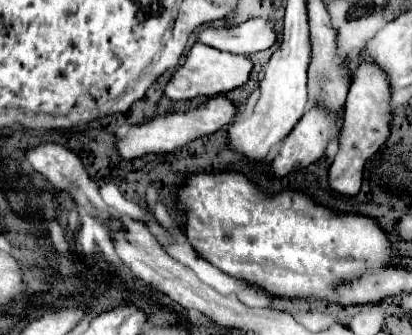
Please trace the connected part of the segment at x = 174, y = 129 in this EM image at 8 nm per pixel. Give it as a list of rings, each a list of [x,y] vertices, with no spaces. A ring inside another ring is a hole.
[[[225,93],[215,95],[215,97],[207,99],[203,105],[199,105],[197,109],[169,111],[165,115],[153,117],[147,123],[133,125],[123,137],[117,137],[115,149],[125,161],[133,161],[133,159],[139,159],[139,157],[149,155],[149,153],[171,153],[175,149],[181,149],[183,145],[187,145],[189,141],[193,141],[197,137],[211,135],[211,133],[223,129],[225,125],[229,125],[233,121],[235,113],[237,113],[237,103],[233,103]]]

